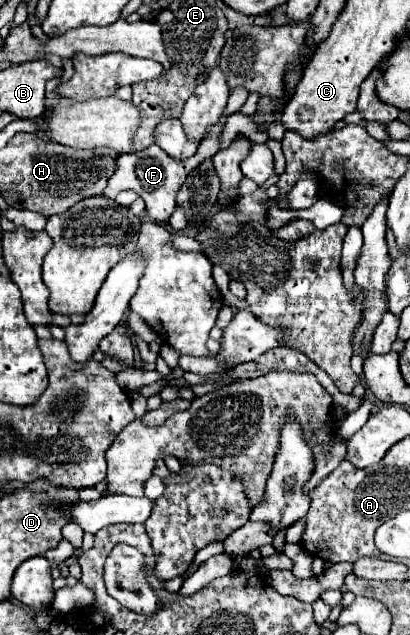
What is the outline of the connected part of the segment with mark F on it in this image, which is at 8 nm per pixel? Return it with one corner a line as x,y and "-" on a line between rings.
223,114
219,118
219,122
213,126
215,130
211,130
209,138
205,138
199,145
197,152
193,158
189,160
173,160
173,156
169,158
169,154
165,150
161,150
157,144
151,144
149,148
145,150
139,150
139,152
133,152
133,154
121,154
119,156
119,168
115,170
115,174
109,178
105,190
101,192
101,196
105,198
115,198
117,192
121,190
135,190
143,200
145,200
145,206
147,206
147,214
151,220
155,222
167,222
169,216
173,214
173,208
175,208
175,196
177,196
177,190
181,188
181,184
185,182
187,174
197,168
205,158
211,158
217,150
219,150
219,144
221,144
221,132
225,128
225,120
227,116

